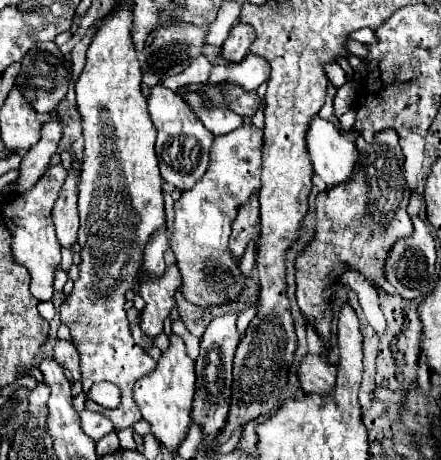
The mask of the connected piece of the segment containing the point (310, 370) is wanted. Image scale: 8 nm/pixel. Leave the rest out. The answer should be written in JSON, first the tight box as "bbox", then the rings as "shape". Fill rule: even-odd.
{"bbox":[299,356,337,394],"shape":[[[307,356],[299,368],[299,378],[301,378],[301,388],[305,394],[331,394],[335,388],[337,380],[337,368],[331,364],[325,364],[321,356]]]}

